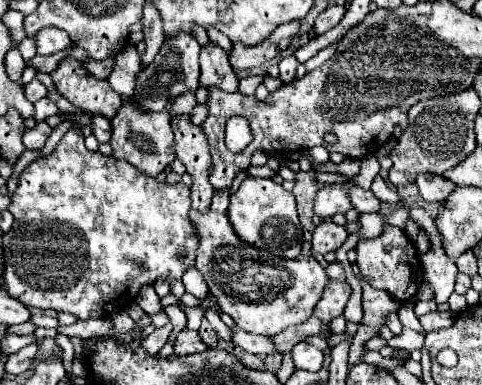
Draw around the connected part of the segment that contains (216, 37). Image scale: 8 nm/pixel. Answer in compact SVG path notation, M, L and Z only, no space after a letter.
M210 27L207 30L207 34L212 42L218 44L220 47L225 49L225 51L227 51L227 55L231 55L231 49L233 49L232 42L226 35L224 35L214 27Z

